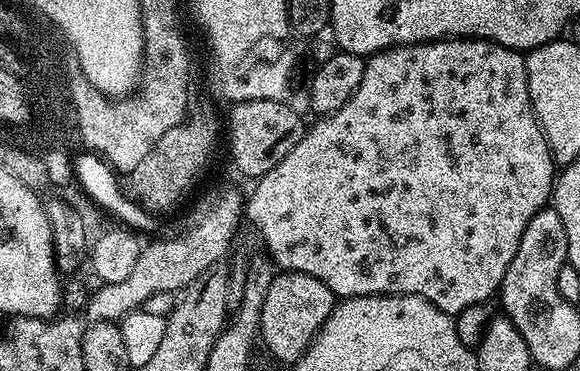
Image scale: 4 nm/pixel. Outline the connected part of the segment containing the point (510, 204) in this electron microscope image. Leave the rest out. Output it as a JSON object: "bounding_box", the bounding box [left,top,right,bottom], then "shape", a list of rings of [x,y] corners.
{"bounding_box":[246,37,558,315],"shape":[[[446,37],[439,41],[423,41],[417,45],[396,45],[392,49],[382,49],[378,53],[373,53],[364,62],[362,71],[362,83],[358,83],[358,91],[343,107],[338,111],[321,116],[317,125],[309,124],[304,130],[300,141],[278,164],[266,174],[259,177],[256,185],[246,197],[246,221],[256,228],[258,236],[264,240],[267,252],[270,254],[272,264],[280,271],[289,273],[305,273],[330,287],[330,291],[335,293],[337,298],[345,297],[378,297],[381,295],[414,295],[424,297],[434,307],[438,307],[444,313],[459,315],[463,309],[472,309],[475,305],[480,305],[483,301],[488,301],[497,296],[500,292],[500,284],[518,251],[518,243],[522,243],[522,231],[526,231],[526,223],[534,219],[534,215],[549,204],[552,196],[552,186],[558,176],[558,166],[550,155],[550,147],[546,135],[540,130],[540,124],[536,121],[536,116],[530,103],[530,91],[528,90],[528,76],[526,75],[525,54],[519,49],[507,49],[493,41],[483,41],[480,37]]]}

